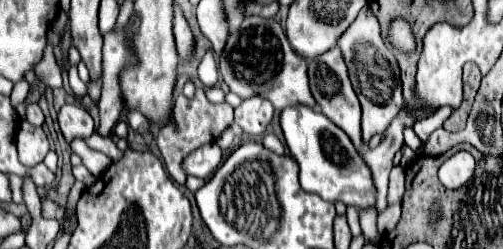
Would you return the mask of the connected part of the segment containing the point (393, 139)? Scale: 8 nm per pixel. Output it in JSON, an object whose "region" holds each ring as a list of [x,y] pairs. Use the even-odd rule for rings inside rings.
{"region":[[[409,109],[397,117],[391,127],[385,133],[385,139],[371,151],[361,151],[363,161],[367,163],[371,175],[373,175],[373,185],[375,185],[375,207],[377,211],[385,211],[387,207],[387,183],[389,183],[389,173],[393,169],[393,157],[401,149],[401,139],[403,139],[403,127],[401,125],[413,125],[413,119],[409,117]]]}

